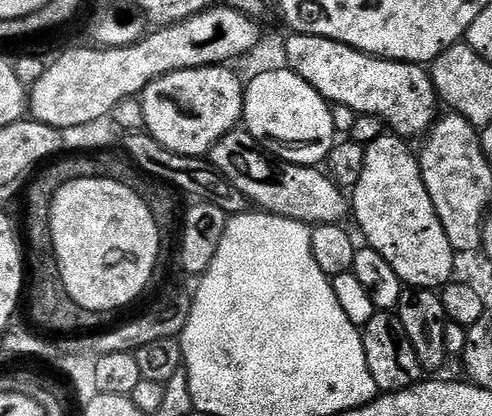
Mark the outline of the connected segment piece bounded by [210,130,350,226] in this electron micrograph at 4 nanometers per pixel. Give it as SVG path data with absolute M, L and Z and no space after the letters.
M246 130L227 132L212 148L210 163L224 179L238 186L249 202L273 216L315 226L338 224L345 219L344 215L349 215L349 197L319 167L291 164L269 156Z

